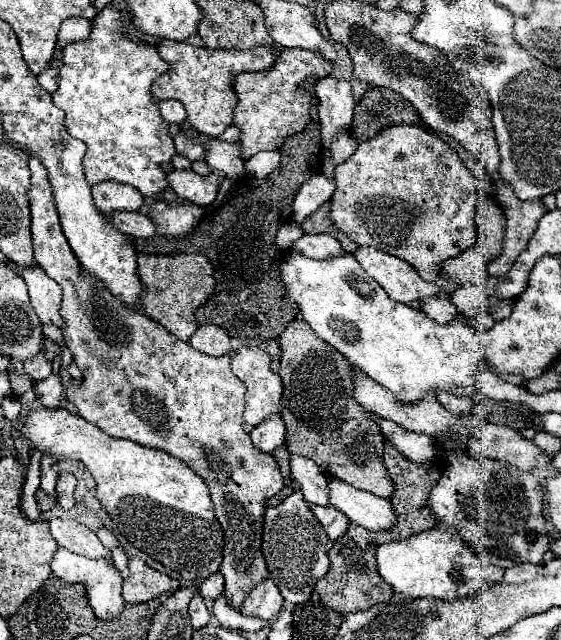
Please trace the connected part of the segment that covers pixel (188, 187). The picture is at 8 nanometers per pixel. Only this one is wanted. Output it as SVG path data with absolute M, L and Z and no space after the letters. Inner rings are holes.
M169 171L167 175L169 187L185 201L207 207L215 201L217 189L219 189L219 177L209 173L209 175L199 175L195 171Z

